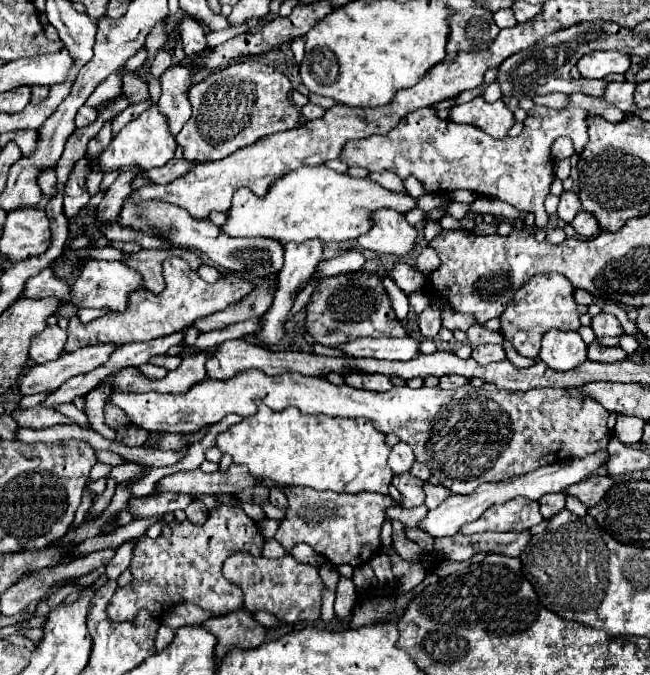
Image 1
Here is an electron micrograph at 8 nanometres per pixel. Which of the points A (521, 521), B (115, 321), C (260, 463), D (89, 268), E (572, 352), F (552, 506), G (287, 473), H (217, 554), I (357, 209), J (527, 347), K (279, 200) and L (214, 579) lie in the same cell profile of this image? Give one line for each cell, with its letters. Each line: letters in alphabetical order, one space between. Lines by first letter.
A
B
C G
D
E
F
H L
I K
J

